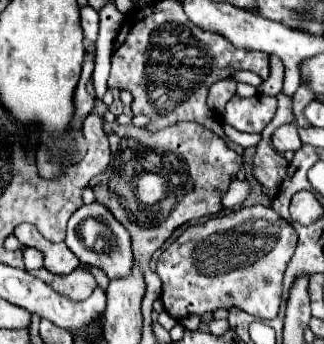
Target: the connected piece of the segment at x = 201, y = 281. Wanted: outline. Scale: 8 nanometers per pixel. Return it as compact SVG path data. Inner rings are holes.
M263 205L243 207L191 225L159 257L157 275L163 281L163 307L177 321L233 305L259 319L275 319L281 305L283 273L295 245L295 229Z

